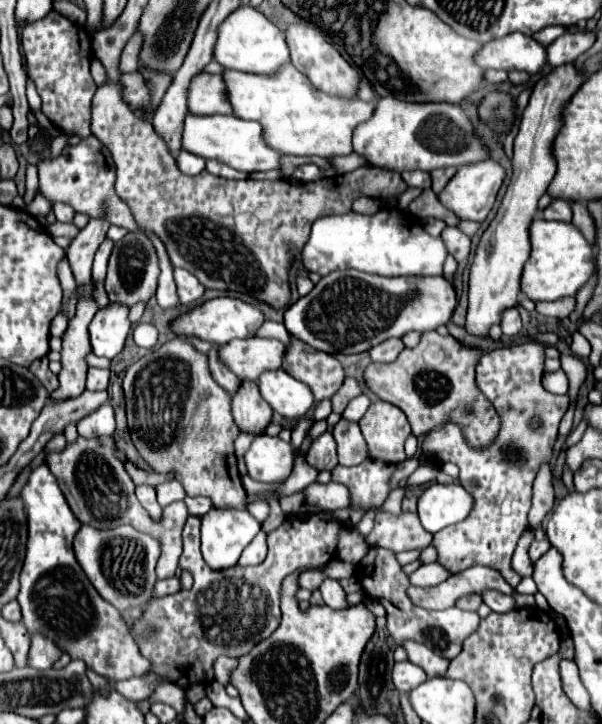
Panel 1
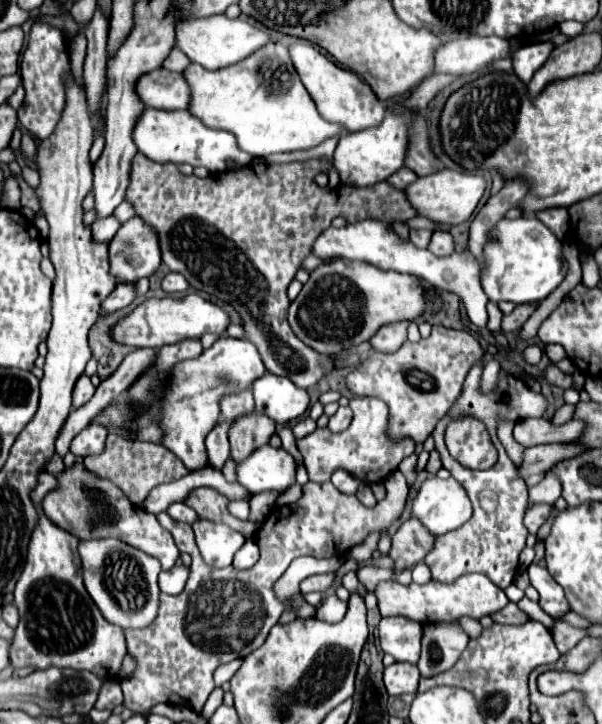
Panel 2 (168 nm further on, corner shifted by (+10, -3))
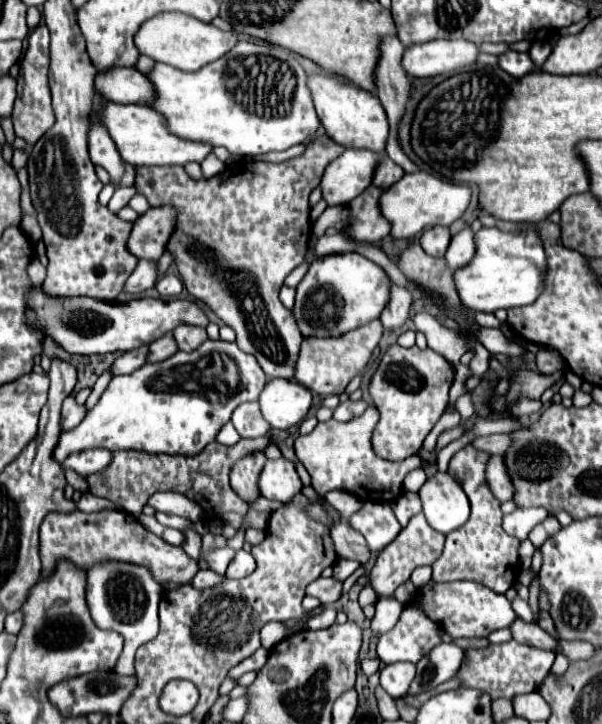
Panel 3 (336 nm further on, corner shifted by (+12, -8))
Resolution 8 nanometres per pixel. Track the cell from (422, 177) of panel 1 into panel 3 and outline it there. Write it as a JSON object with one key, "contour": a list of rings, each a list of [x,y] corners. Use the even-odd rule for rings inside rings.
{"contour":[[[384,157],[380,165],[376,165],[376,173],[372,175],[372,185],[380,189],[388,189],[398,179],[402,179],[402,175],[404,175],[404,169],[400,169],[400,165],[396,165],[392,159]]]}

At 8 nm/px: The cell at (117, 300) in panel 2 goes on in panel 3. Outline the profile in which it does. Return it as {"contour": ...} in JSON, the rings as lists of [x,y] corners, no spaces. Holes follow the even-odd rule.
{"contour":[[[140,259],[138,267],[130,275],[130,279],[126,281],[124,291],[126,293],[140,293],[144,289],[154,287],[156,281],[158,281],[158,263],[156,261],[144,261],[144,259]]]}

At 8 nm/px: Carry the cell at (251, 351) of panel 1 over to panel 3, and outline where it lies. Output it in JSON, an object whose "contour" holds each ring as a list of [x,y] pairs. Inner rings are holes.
{"contour":[[[208,339],[192,353],[178,351],[168,361],[144,363],[128,375],[114,375],[98,405],[86,413],[84,421],[60,435],[52,457],[56,457],[56,463],[62,463],[68,455],[94,447],[196,455],[216,439],[240,403],[258,401],[264,385],[266,375],[254,355],[240,351],[236,343]]]}

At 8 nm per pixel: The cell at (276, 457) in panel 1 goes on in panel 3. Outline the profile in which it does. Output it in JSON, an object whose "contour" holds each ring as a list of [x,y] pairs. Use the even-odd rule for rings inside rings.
{"contour":[[[280,457],[276,461],[266,461],[262,475],[260,475],[260,493],[266,499],[288,503],[296,493],[302,491],[302,481],[296,473],[292,461]]]}

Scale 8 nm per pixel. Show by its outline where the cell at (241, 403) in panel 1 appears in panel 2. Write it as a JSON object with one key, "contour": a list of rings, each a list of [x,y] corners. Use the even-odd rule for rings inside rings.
{"contour":[[[258,412],[234,420],[228,430],[230,448],[232,448],[230,456],[236,462],[244,460],[252,450],[268,444],[274,430],[276,430],[276,422],[272,422],[268,416],[262,416]]]}

